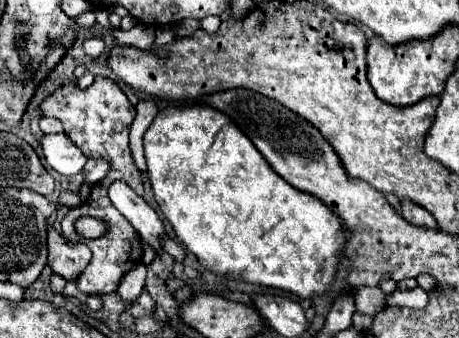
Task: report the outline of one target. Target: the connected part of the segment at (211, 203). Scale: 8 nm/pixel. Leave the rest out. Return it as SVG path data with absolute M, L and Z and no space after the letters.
M181 106L181 108L167 108L165 112L159 112L155 116L155 120L151 122L151 126L147 128L145 136L143 136L143 148L145 148L145 160L147 160L147 174L153 186L153 194L155 200L163 212L163 216L171 222L177 238L183 242L183 246L197 256L199 264L209 268L211 272L215 272L221 278L227 280L237 280L237 282L247 282L247 284L255 284L255 286L271 286L271 288L279 288L285 290L289 294L297 294L299 298L311 298L315 294L327 294L337 278L337 270L339 270L339 262L341 262L341 254L345 250L347 244L347 230L341 224L343 220L333 214L333 210L329 206L325 206L319 198L301 192L293 186L289 186L279 174L273 172L273 168L267 166L267 162L261 158L261 154L257 152L257 148L249 142L249 138L221 112L209 108L209 106Z

